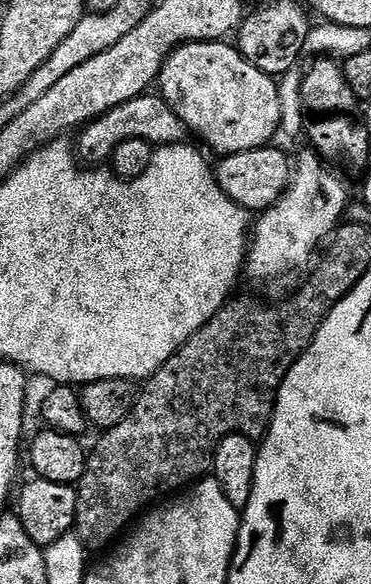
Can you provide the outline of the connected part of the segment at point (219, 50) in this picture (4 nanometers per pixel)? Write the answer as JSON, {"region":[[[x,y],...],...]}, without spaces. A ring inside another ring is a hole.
{"region":[[[185,42],[176,46],[159,74],[158,88],[162,98],[191,131],[199,130],[225,156],[233,150],[257,150],[271,141],[282,119],[280,86],[257,63],[248,61],[233,43]]]}

